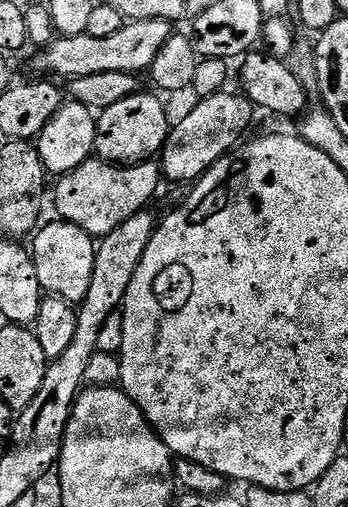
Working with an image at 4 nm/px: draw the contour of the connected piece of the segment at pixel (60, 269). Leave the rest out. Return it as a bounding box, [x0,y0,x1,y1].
[30,218,98,306]

